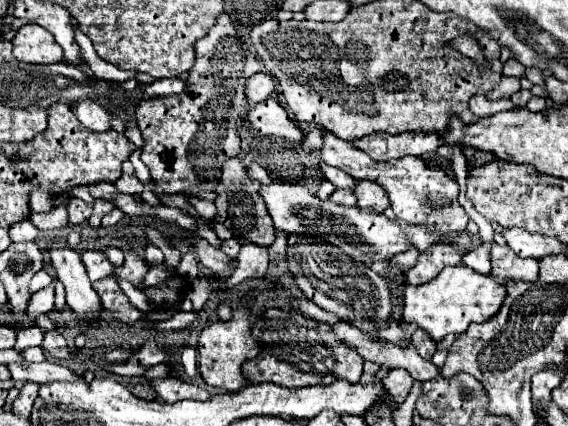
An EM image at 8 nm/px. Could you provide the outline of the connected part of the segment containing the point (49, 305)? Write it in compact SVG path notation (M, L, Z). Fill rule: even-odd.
M53 279L53 283L49 285L49 287L45 287L45 289L41 289L41 291L37 291L37 293L33 293L31 295L31 301L29 301L29 313L33 315L39 315L39 313L49 313L51 309L53 309L53 299L55 299L55 281L57 279Z

